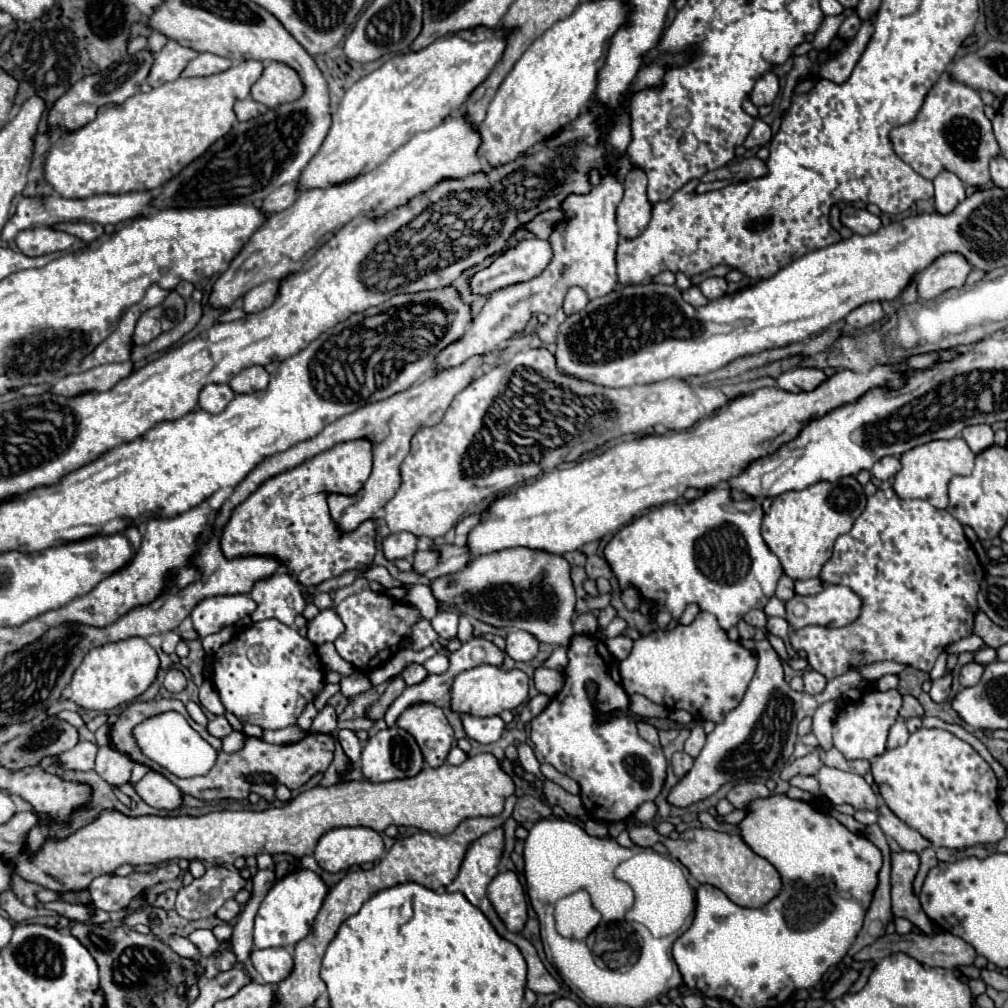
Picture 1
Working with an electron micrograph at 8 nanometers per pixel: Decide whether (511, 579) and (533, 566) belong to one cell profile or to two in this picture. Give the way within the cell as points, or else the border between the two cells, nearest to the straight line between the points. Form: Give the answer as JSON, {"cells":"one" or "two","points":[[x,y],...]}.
{"cells":"one","points":[[534,571]]}

